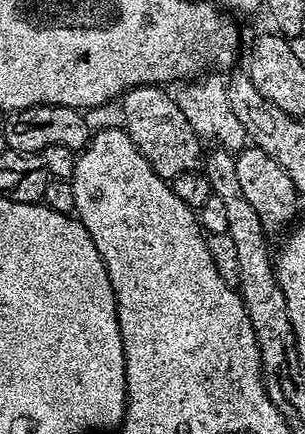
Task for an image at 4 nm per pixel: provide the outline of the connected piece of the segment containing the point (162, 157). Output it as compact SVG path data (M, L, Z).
M134 86L122 95L126 135L136 148L152 164L154 171L167 180L180 176L180 172L198 170L204 162L203 139L188 124L184 112L180 112L178 99L169 89L162 86Z

